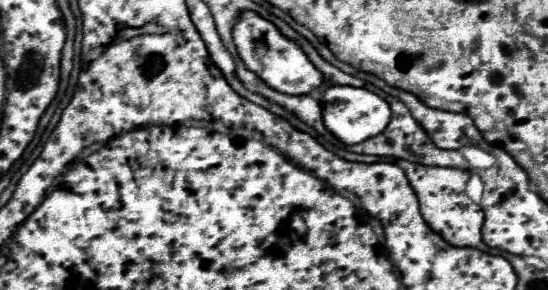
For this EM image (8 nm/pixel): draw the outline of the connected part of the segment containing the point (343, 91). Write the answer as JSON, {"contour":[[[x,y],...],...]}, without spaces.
{"contour":[[[330,86],[320,94],[320,106],[322,106],[322,118],[324,126],[344,144],[358,144],[364,142],[376,134],[380,134],[392,116],[392,110],[386,100],[382,100],[378,94],[366,90],[366,88],[354,88],[354,86]]]}

